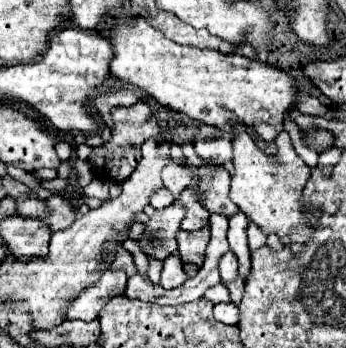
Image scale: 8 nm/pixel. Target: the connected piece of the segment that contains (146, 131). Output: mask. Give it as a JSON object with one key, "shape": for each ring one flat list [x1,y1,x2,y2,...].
{"shape":[[142,101,136,103,134,107,114,107,110,113,112,113,112,121,114,121,112,139,104,141,100,147,92,147,88,163,92,165,94,173,100,179,112,179,116,183,122,183,138,167,142,143,156,137,160,133,160,127,158,127,158,121,152,115,150,107,146,103,142,103]]}

